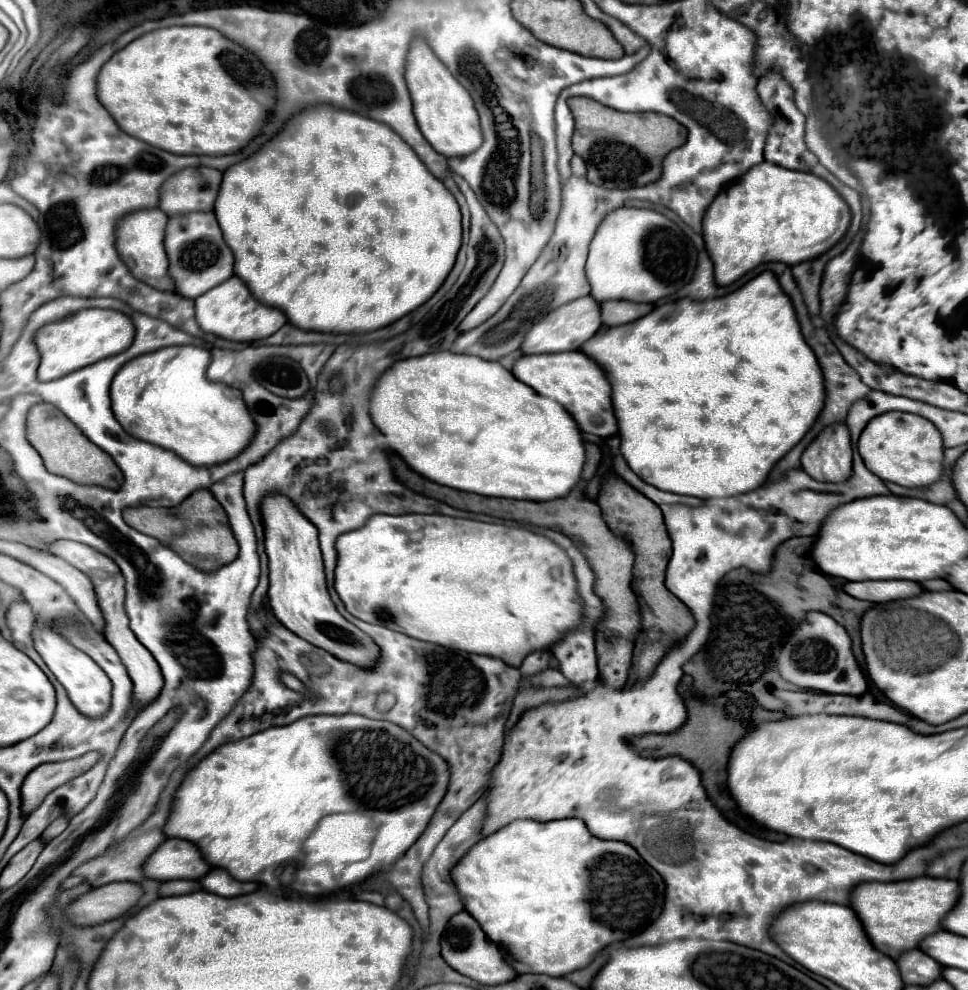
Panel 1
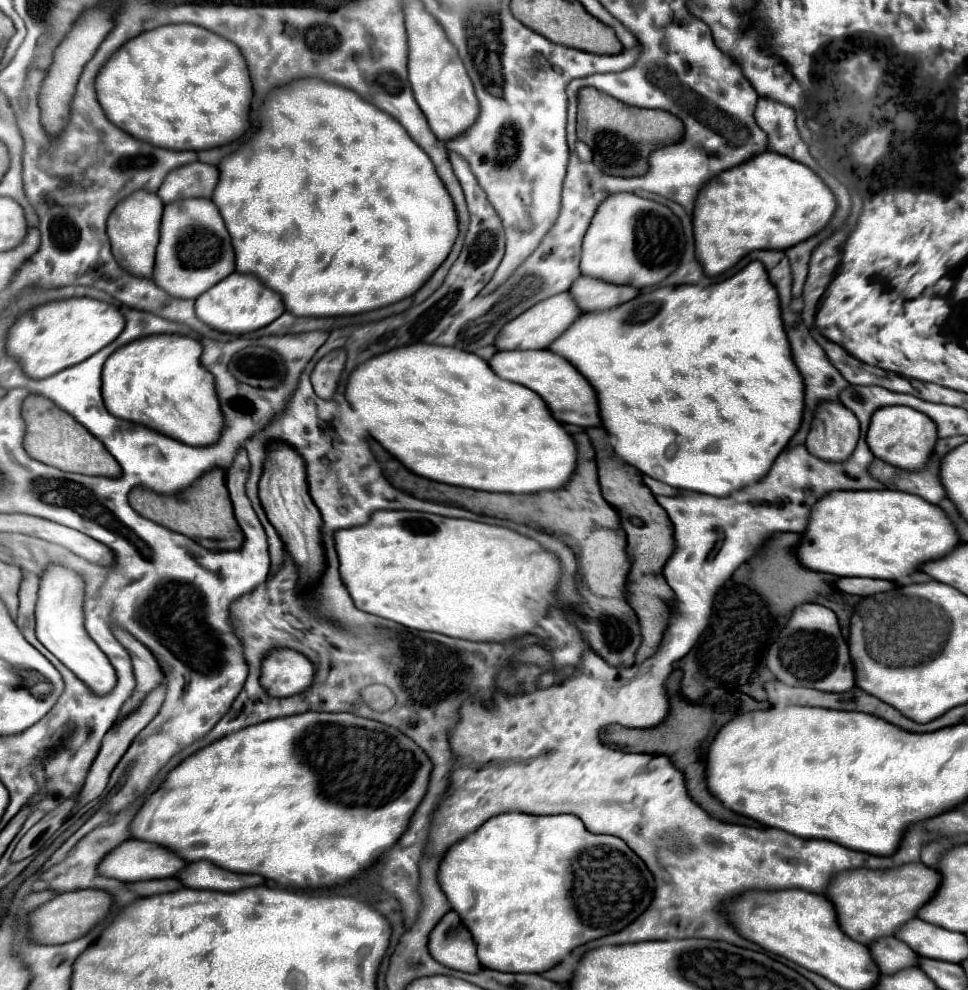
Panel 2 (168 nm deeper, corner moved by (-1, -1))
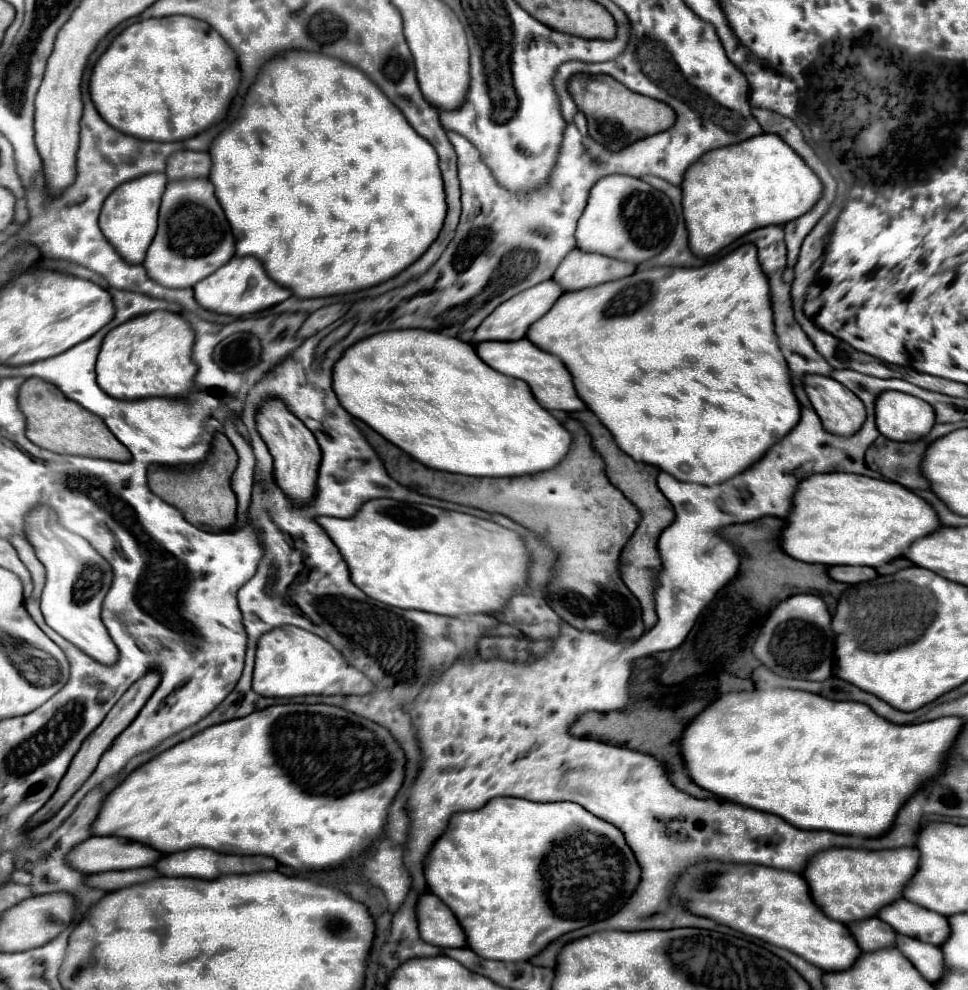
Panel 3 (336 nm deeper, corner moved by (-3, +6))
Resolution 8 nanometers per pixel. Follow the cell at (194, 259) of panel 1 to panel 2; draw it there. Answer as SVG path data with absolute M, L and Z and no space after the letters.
M184 198L184 202L170 202L168 206L164 206L160 244L156 248L156 262L152 274L156 286L160 286L174 298L198 298L210 286L230 276L234 270L234 250L228 238L228 230L224 226L224 220L220 218L220 212L216 210L216 204L210 198Z

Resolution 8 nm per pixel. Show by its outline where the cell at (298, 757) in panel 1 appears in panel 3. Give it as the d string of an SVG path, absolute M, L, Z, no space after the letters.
M296 703L272 705L242 719L212 725L202 733L194 735L192 739L178 743L176 747L160 753L146 765L138 767L104 801L100 815L94 821L94 835L116 835L124 839L136 839L166 855L192 847L206 847L228 855L266 855L276 859L280 865L292 867L296 871L304 869L318 871L326 867L338 867L344 861L358 857L372 845L372 841L376 841L382 835L382 831L386 831L386 817L394 797L402 789L404 775L406 775L406 755L396 737L386 727L332 705L296 705Z

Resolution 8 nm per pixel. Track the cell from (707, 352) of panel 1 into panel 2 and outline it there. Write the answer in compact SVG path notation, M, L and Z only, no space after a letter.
M754 260L748 266L744 266L740 272L734 276L710 284L710 286L698 286L698 284L682 284L682 286L660 286L648 292L640 292L636 298L602 310L602 312L582 312L552 346L548 346L550 352L560 354L566 358L594 388L596 398L598 398L598 408L600 408L600 420L602 428L608 432L608 440L626 464L638 468L642 474L652 476L660 482L666 482L674 488L682 490L694 490L702 494L712 494L712 496L728 496L740 488L746 488L768 474L772 462L776 456L786 448L790 438L798 432L800 422L802 422L802 410L804 410L804 384L800 382L800 374L796 372L796 366L792 362L792 352L787 335L780 322L780 304L778 304L778 294L774 286L768 280L768 274L764 266Z

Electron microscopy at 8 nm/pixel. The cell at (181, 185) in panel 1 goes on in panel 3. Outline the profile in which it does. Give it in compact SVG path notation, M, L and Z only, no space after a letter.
M178 151L170 155L166 163L166 177L168 181L182 181L182 179L208 179L212 169L210 153L198 151Z

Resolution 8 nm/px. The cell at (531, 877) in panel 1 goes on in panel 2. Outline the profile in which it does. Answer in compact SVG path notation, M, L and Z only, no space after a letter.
M498 814L456 842L440 860L440 888L476 940L484 968L500 972L546 972L576 946L608 936L634 922L650 904L654 878L618 836L592 834L574 814Z

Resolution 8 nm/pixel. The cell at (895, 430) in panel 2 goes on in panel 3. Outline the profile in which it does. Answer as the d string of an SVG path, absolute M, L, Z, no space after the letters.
M884 391L876 399L876 427L890 441L918 441L930 433L934 423L932 405L918 397Z

